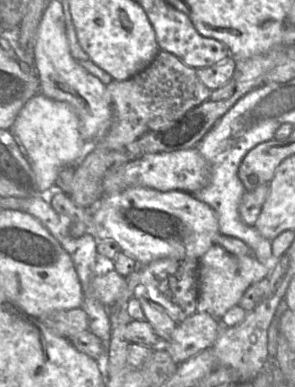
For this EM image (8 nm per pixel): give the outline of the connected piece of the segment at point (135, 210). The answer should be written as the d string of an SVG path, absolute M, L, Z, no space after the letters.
M130 187L116 194L104 195L91 206L94 222L94 235L97 240L113 239L122 252L136 260L138 266L146 266L161 258L178 258L199 260L215 244L215 235L219 233L216 212L194 195L171 190L161 192L147 187Z

